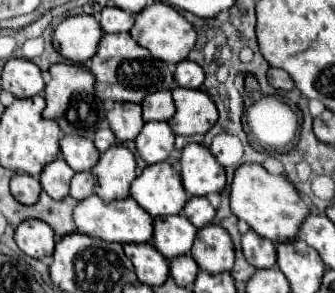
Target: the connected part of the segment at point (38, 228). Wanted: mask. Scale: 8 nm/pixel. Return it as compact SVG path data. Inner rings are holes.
M28 219L16 227L16 243L28 257L44 259L54 253L54 231L40 219Z

